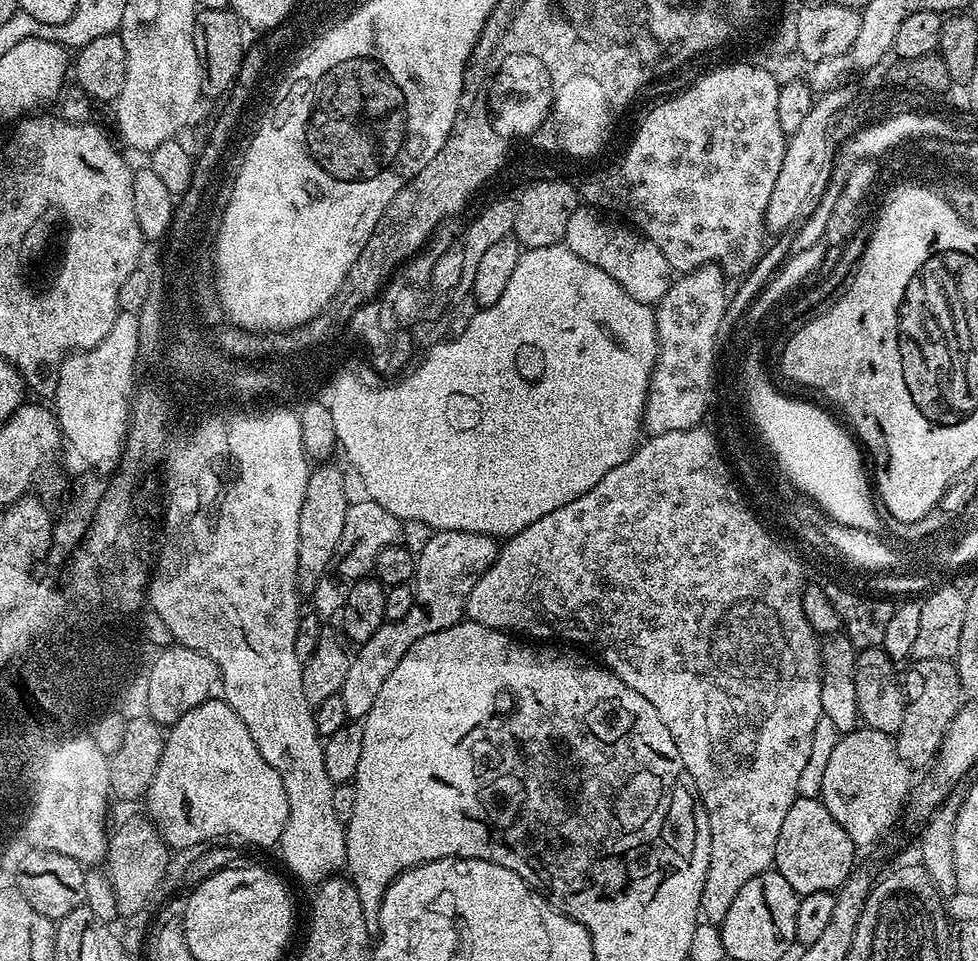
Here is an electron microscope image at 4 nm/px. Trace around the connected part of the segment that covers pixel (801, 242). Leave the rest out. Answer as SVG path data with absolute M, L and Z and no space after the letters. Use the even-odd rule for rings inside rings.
M902 116L902 118L896 118L896 120L890 120L878 128L872 128L867 130L864 125L856 129L857 131L850 135L841 145L837 145L837 157L835 160L835 166L832 169L830 182L827 184L827 188L820 198L819 203L809 213L809 216L801 223L802 228L798 234L793 238L789 251L792 254L808 250L816 246L816 243L822 239L827 228L828 220L830 220L830 214L834 203L838 200L838 196L847 181L848 172L852 169L852 166L862 158L867 157L868 154L876 154L876 152L882 152L884 148L888 148L890 144L898 142L900 138L906 138L906 136L916 136L916 134L940 134L940 136L956 136L945 122L940 120L932 120L932 118L918 118L918 116Z

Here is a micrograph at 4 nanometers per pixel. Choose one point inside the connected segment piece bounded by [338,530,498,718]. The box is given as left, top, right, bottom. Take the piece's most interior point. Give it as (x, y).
(446, 569)

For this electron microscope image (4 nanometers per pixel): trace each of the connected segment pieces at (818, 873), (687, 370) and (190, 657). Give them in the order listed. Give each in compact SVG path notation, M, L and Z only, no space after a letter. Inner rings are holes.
M800 796L790 806L790 810L786 810L786 818L782 818L774 868L782 874L782 878L786 878L786 882L790 882L799 897L819 891L835 893L857 867L856 852L858 846L850 838L850 834L846 834L846 830L838 826L834 814L826 810L824 800Z
M704 264L693 272L677 275L664 297L654 306L658 351L648 387L648 397L644 403L643 423L643 427L651 435L697 427L703 421L700 419L708 412L708 399L712 396L712 371L716 368L716 339L720 336L720 323L724 320L728 300L730 304L730 294L728 298L724 283L724 269L719 264Z
M171 646L156 656L152 669L148 672L148 712L147 715L161 726L170 726L186 710L194 710L206 702L217 691L220 672L216 663L198 650Z

